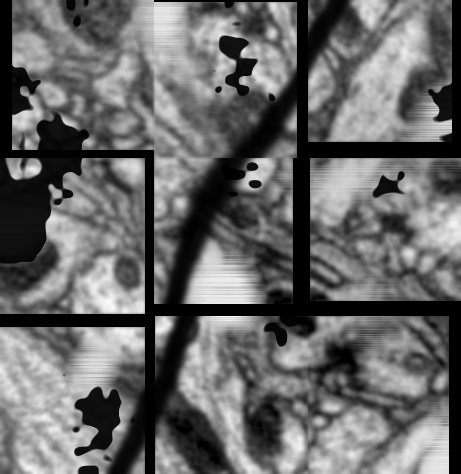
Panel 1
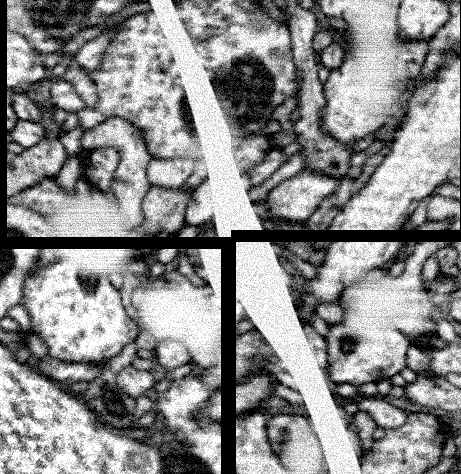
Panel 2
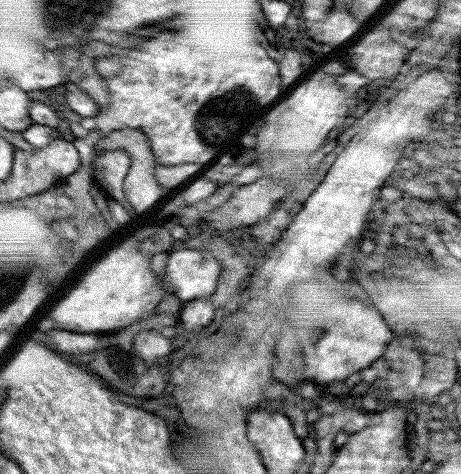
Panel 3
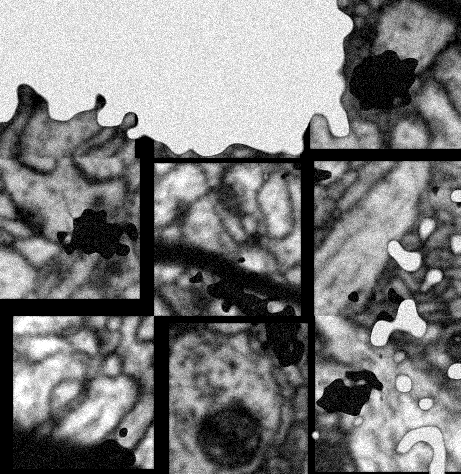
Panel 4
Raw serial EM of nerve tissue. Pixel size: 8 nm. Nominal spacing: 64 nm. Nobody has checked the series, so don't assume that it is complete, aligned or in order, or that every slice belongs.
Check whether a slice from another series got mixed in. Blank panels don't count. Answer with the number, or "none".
none

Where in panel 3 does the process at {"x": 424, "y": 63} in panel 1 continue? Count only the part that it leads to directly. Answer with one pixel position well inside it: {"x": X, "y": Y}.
{"x": 330, "y": 224}

